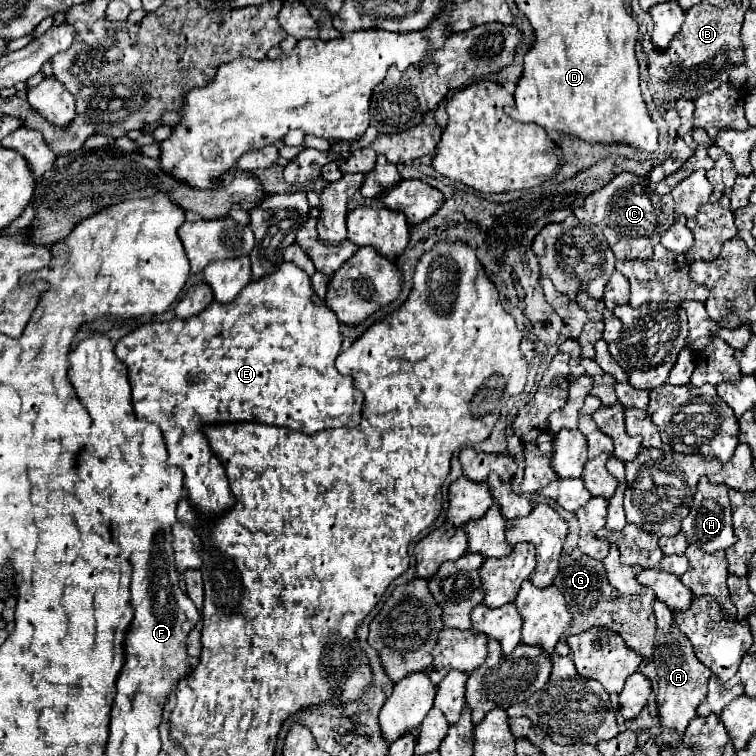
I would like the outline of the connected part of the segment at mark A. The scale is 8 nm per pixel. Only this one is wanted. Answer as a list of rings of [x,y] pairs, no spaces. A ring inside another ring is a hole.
[[[654,602],[654,616],[656,616],[656,642],[654,642],[654,666],[658,672],[658,694],[656,694],[656,704],[658,704],[658,720],[662,730],[676,734],[678,738],[684,736],[686,726],[692,718],[696,718],[696,706],[704,700],[706,694],[706,684],[710,680],[710,670],[698,662],[694,656],[692,644],[680,630],[676,630],[676,622],[672,622],[674,614],[668,606],[662,602]]]

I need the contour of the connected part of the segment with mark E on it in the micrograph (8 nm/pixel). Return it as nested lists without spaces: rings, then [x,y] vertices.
[[[282,262],[276,274],[250,282],[230,304],[212,302],[192,318],[150,322],[130,330],[118,340],[116,356],[128,366],[134,412],[160,426],[168,448],[168,462],[184,472],[188,500],[202,514],[218,516],[234,504],[234,498],[226,472],[212,454],[202,426],[216,422],[262,422],[304,434],[326,428],[354,428],[360,422],[364,398],[352,378],[342,376],[334,366],[340,344],[340,322],[314,292],[310,276],[298,266]]]

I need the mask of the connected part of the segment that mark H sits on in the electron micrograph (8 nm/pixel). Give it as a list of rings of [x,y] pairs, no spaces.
[[[706,476],[700,478],[698,492],[694,496],[694,502],[692,502],[692,510],[682,520],[682,532],[692,546],[700,546],[706,552],[726,550],[728,546],[732,546],[736,542],[736,536],[732,532],[732,508],[728,502],[728,488],[710,484]]]

